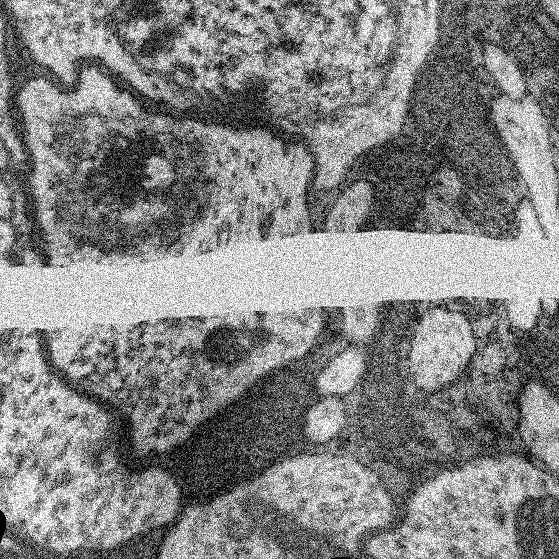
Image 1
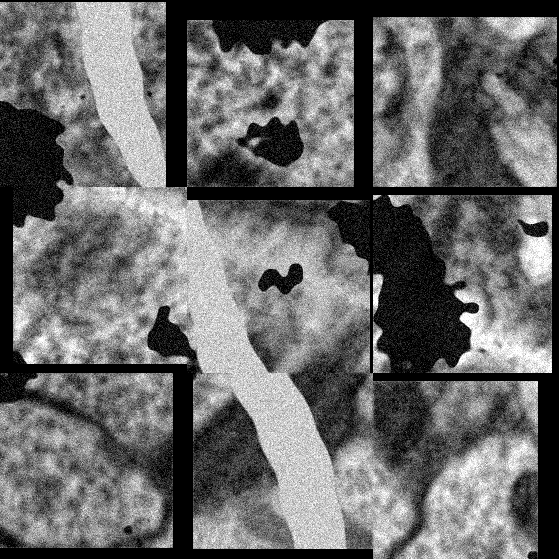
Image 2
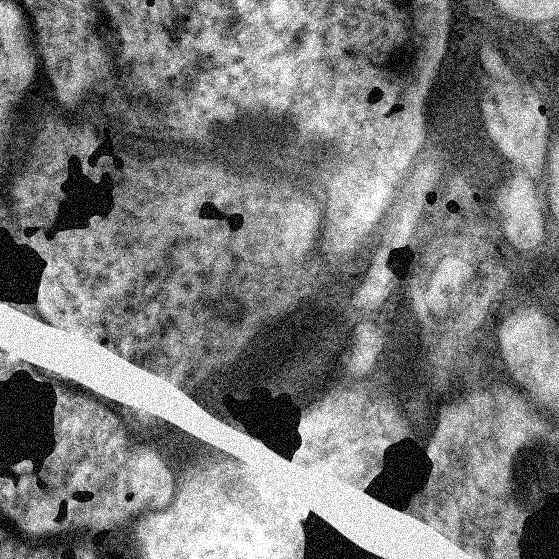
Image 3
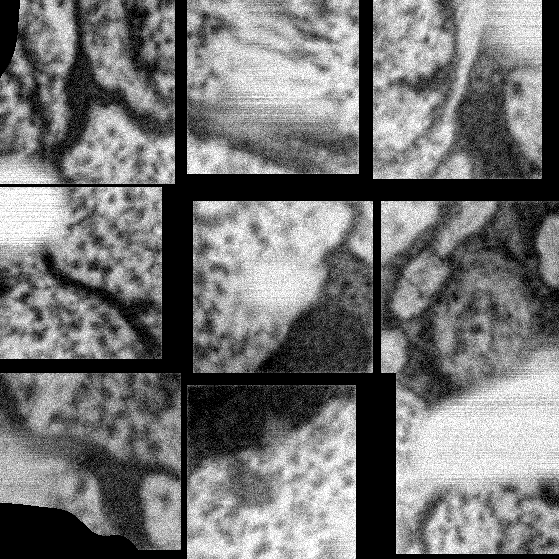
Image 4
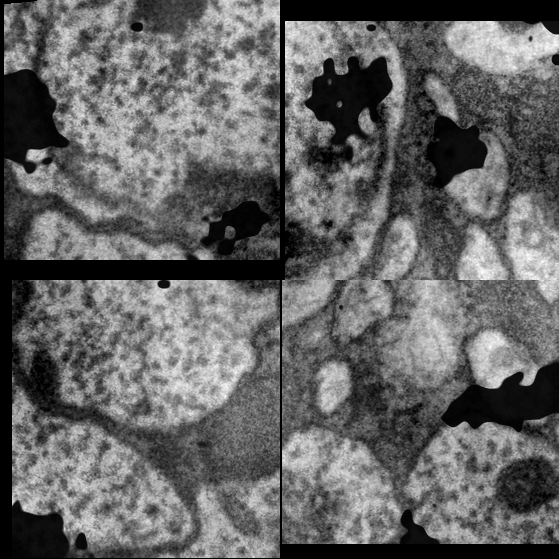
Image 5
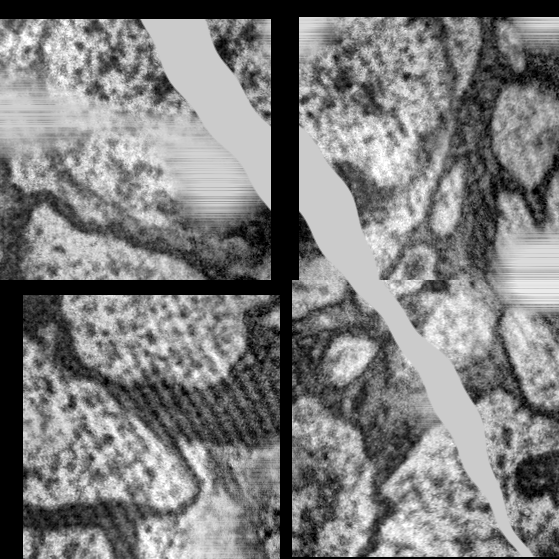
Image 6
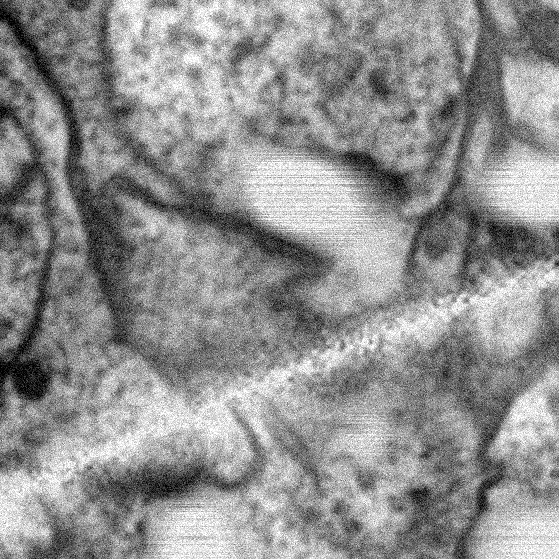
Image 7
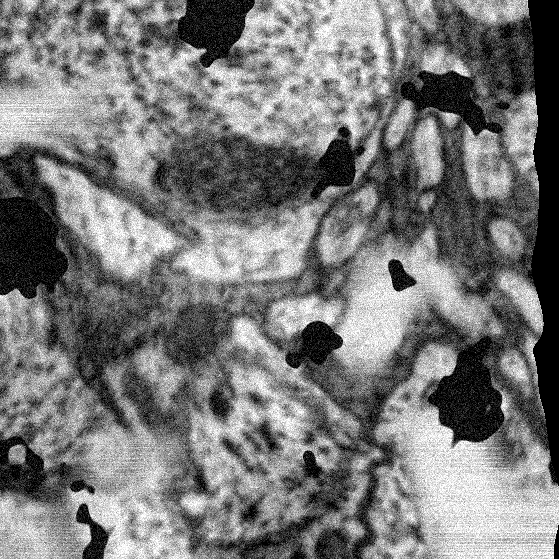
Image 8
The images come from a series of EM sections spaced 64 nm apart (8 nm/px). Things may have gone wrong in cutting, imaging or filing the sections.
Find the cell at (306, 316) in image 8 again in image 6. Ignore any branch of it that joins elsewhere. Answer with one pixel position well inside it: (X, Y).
(347, 359)

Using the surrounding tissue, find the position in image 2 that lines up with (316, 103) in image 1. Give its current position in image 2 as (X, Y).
(309, 164)

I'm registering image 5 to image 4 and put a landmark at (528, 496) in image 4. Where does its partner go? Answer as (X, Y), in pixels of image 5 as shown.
(491, 516)

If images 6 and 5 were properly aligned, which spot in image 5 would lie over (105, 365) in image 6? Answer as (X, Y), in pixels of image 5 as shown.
(104, 396)

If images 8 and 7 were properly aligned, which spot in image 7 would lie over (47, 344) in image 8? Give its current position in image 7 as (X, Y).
(116, 339)

